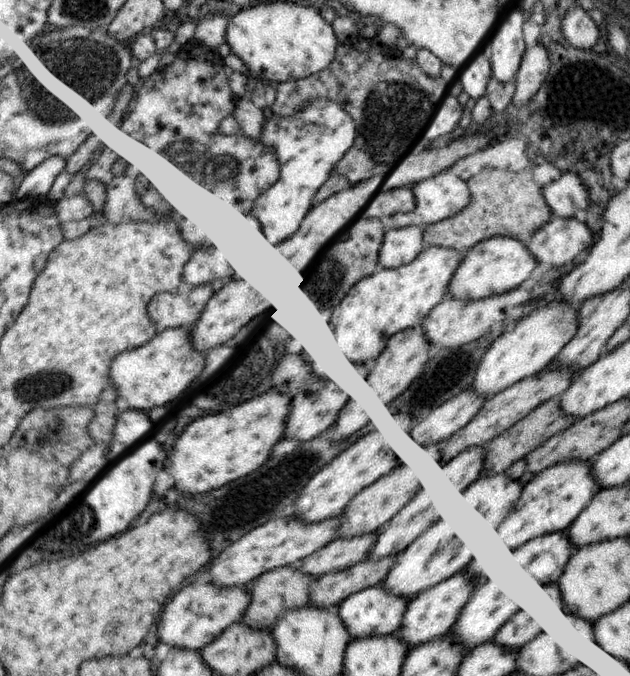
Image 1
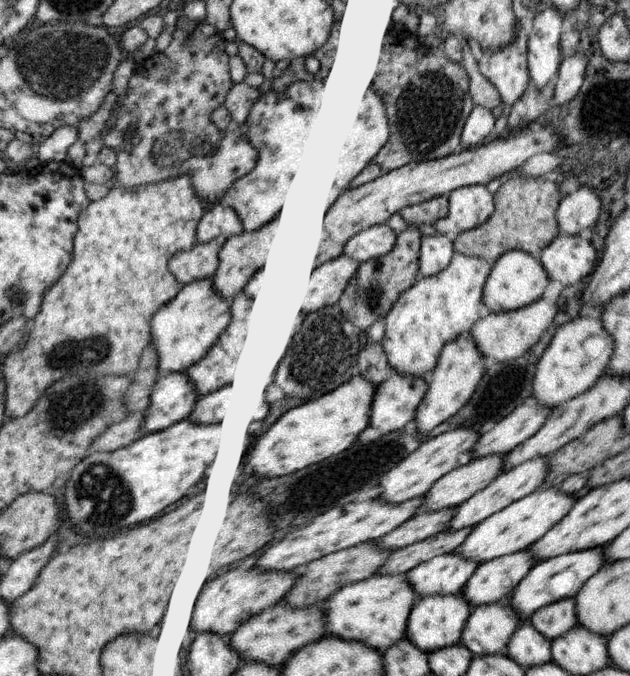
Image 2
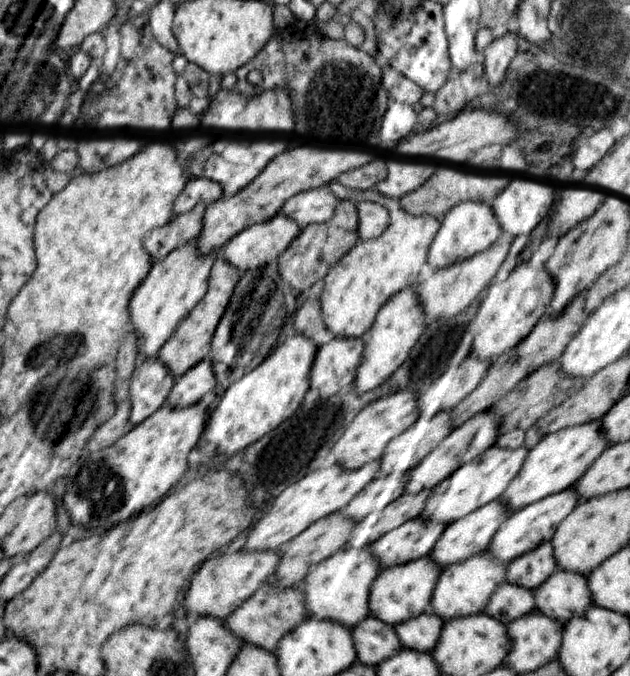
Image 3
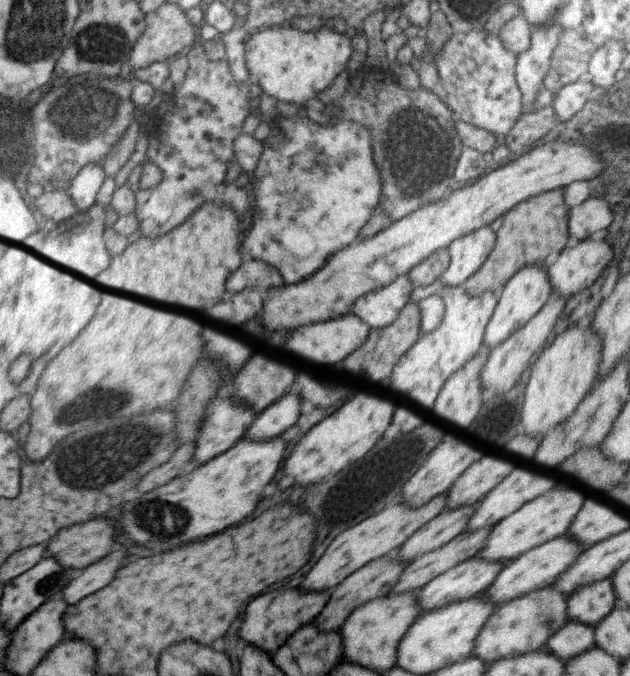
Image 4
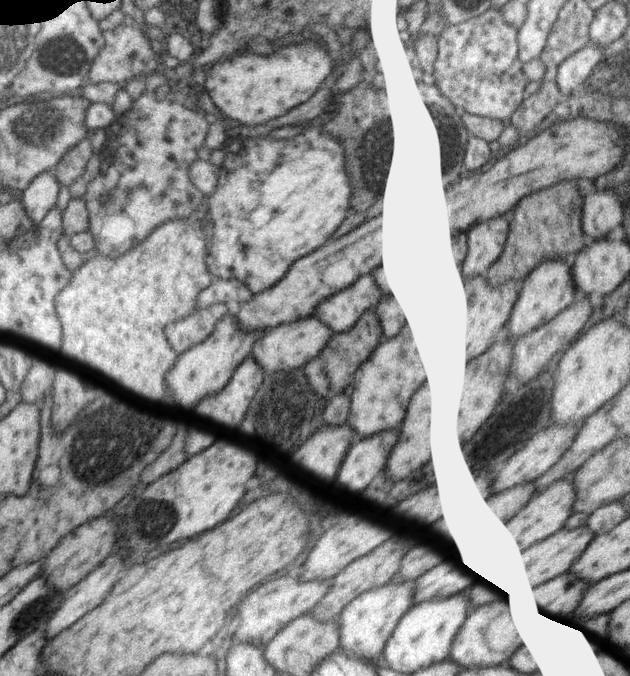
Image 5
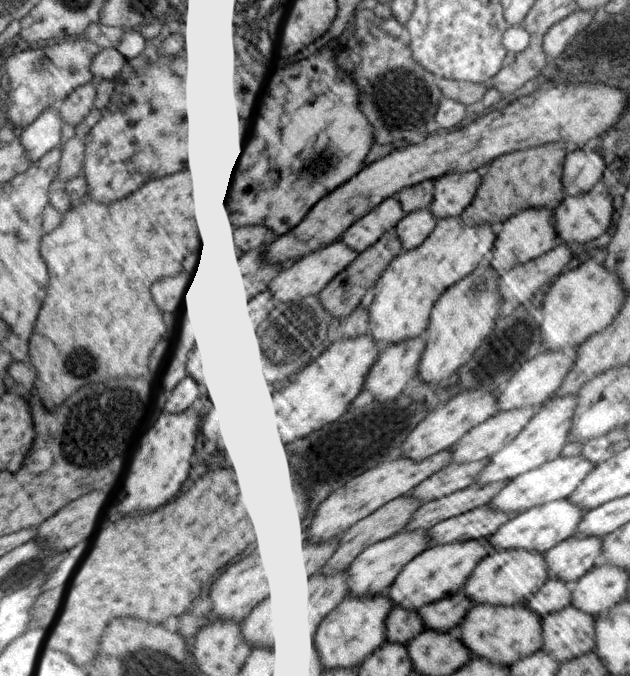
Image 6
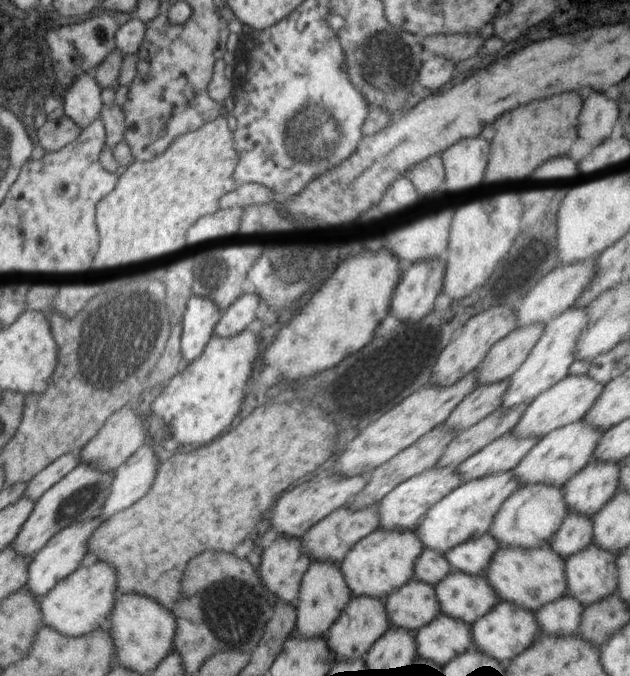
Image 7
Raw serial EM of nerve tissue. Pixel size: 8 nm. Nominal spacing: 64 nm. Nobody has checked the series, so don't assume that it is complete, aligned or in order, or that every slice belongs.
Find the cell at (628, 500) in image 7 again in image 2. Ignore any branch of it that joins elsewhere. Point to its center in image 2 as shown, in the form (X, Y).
(581, 654)

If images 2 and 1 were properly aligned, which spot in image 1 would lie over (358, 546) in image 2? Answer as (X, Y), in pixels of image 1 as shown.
(300, 562)

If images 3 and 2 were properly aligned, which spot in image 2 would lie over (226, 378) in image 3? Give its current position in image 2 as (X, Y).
(286, 406)

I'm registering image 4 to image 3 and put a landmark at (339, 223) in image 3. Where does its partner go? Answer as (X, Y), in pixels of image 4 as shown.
(403, 323)

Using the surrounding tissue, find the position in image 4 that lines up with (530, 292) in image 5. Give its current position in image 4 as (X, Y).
(513, 290)

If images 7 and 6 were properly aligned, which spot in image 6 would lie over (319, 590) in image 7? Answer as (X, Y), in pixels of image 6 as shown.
(264, 668)

